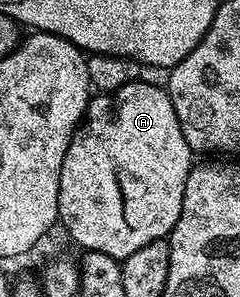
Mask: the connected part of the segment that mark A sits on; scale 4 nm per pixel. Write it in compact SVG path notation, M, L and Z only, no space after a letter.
M141 78L122 86L113 92L96 94L89 99L88 108L84 111L84 119L76 128L70 146L66 150L66 158L62 162L62 174L58 186L58 217L59 223L64 223L66 231L72 235L76 244L81 244L84 252L106 254L110 258L123 262L134 250L142 250L142 246L150 246L150 242L163 240L171 233L172 227L178 222L182 214L182 198L186 194L186 178L194 167L194 153L182 134L182 126L178 122L178 114L174 114L174 106L168 97L167 87L147 84L147 79Z

